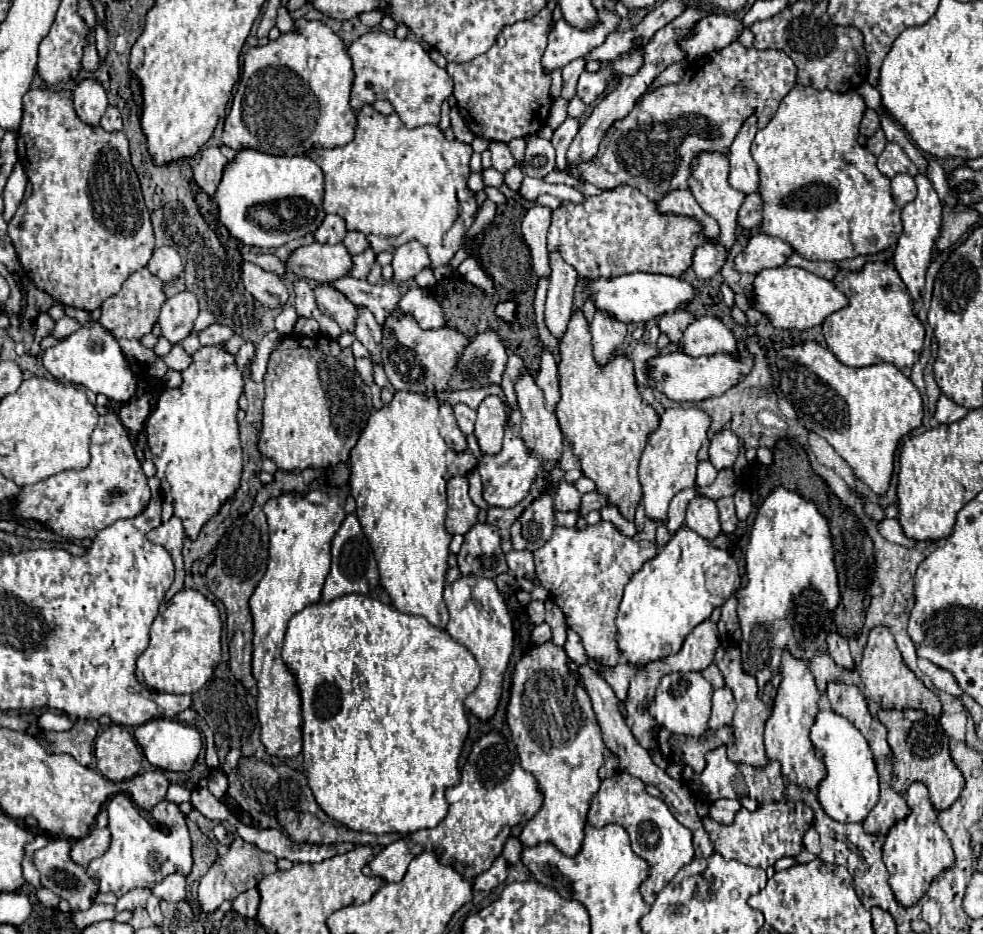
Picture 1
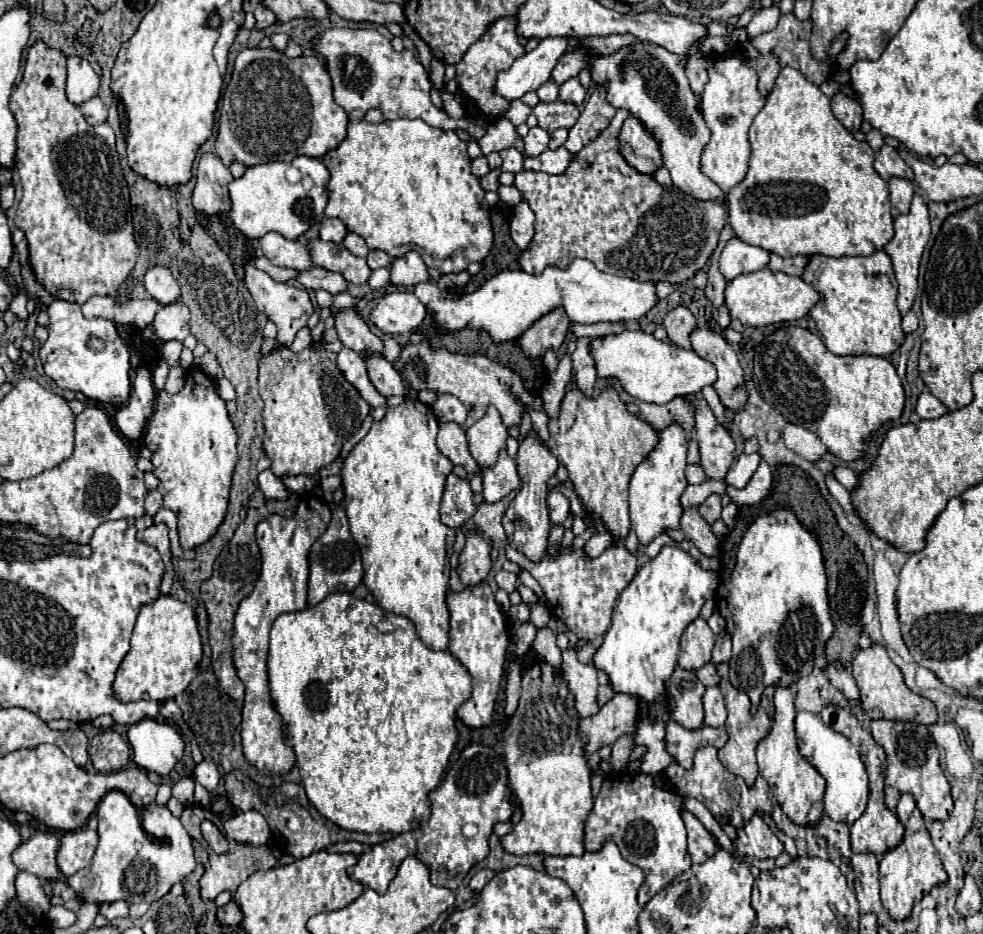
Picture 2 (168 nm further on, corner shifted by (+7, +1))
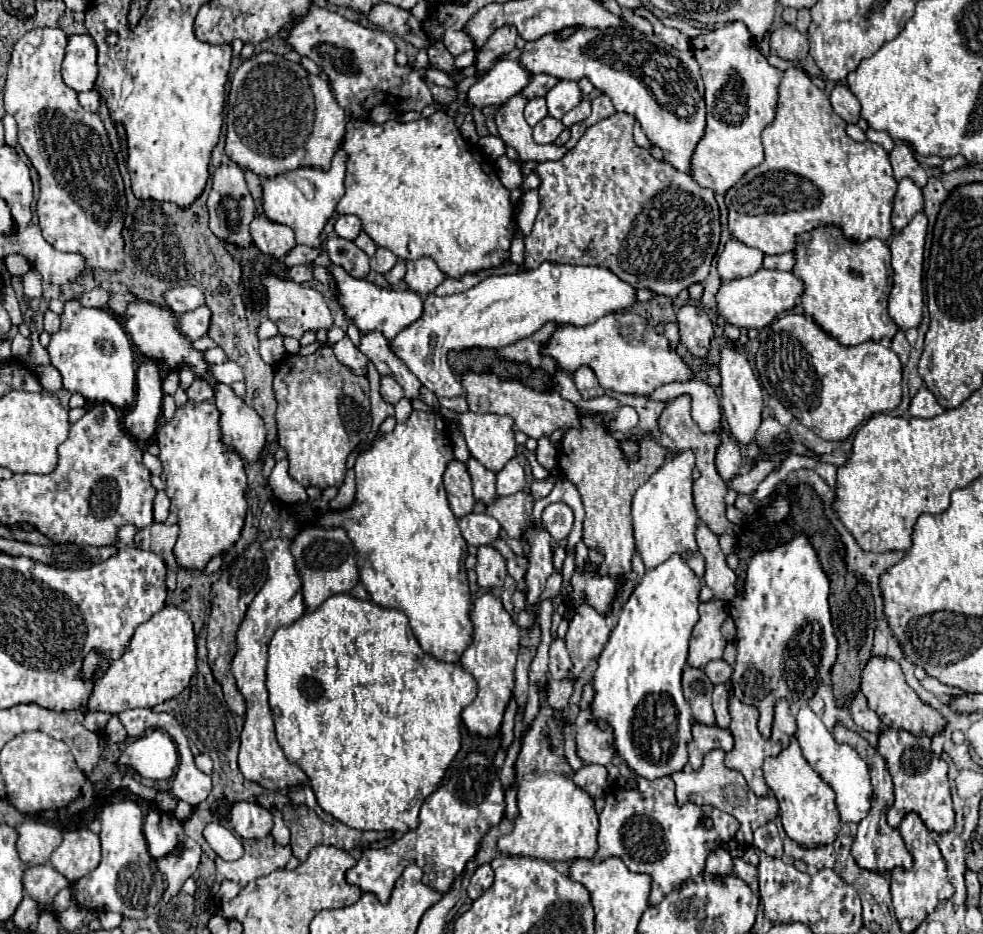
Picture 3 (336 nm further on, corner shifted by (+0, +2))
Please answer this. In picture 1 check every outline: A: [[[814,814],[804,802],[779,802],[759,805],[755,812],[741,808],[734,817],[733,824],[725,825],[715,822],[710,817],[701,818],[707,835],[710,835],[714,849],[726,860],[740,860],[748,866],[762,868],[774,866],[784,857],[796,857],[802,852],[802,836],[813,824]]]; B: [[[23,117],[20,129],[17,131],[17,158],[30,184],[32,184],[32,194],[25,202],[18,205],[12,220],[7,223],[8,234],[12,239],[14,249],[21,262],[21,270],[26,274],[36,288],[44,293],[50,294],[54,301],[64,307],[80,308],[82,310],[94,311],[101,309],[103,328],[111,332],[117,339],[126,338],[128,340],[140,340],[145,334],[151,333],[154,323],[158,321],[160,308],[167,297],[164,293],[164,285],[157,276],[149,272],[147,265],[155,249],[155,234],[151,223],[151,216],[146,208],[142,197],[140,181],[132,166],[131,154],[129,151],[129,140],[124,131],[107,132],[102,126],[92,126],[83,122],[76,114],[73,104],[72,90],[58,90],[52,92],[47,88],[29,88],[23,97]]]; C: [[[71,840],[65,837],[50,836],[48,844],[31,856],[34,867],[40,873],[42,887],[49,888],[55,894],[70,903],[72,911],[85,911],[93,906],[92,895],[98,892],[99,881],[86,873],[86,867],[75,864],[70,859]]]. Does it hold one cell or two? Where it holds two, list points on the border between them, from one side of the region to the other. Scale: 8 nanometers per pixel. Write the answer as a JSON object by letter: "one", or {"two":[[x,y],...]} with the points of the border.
{"A":"one","B":{"two":[[146,267],[136,269],[121,284],[120,289],[101,304],[101,308]]},"C":"one"}

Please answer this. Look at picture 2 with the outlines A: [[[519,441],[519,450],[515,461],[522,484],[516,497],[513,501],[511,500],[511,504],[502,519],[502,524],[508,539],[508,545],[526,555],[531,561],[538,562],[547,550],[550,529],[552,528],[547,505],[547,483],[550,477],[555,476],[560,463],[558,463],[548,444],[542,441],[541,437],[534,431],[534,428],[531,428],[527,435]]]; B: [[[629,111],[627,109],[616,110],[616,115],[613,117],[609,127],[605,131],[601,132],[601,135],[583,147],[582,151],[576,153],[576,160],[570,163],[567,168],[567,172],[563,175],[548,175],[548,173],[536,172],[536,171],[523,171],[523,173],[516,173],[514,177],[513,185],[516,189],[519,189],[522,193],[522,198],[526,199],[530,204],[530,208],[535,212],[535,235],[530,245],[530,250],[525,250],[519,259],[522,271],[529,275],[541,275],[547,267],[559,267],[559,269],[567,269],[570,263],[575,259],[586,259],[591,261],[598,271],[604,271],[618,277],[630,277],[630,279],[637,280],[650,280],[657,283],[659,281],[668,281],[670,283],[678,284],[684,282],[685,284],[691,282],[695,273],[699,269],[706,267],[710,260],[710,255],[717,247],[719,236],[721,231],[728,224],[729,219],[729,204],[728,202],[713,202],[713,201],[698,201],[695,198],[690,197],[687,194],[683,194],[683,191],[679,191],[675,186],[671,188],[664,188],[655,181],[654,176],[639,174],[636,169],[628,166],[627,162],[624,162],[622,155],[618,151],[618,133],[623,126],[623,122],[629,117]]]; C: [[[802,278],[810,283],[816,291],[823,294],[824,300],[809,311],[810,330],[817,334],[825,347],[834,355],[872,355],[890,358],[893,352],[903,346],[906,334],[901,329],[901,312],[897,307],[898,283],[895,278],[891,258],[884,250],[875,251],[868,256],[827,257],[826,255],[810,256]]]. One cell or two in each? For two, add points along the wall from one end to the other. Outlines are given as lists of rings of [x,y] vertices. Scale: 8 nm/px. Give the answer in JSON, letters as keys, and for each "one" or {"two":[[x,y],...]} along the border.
{"A":"one","B":"one","C":"one"}

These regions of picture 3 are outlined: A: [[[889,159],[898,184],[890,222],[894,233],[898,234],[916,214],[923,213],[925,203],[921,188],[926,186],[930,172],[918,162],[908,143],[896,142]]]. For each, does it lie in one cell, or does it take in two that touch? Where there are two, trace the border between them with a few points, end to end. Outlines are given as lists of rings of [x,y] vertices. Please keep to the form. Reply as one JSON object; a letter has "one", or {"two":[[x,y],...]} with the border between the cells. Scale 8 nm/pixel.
{"A":{"two":[[897,181],[908,177],[920,189]]}}

